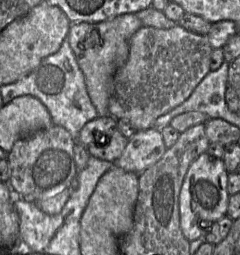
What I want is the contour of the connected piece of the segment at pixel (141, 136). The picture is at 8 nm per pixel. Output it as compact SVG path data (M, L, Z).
M157 128L137 131L124 148L114 165L125 171L140 174L155 164L167 150Z

